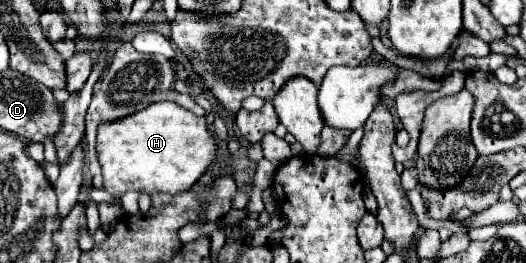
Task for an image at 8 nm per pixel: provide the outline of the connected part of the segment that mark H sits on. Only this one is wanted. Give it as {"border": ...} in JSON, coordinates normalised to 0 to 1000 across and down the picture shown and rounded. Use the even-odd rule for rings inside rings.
{"border":[[[302,384],[272,430],[192,475],[184,597],[196,635],[196,711],[219,749],[241,726],[337,741],[359,726],[409,620],[413,529],[390,445],[375,445],[329,384]]]}

